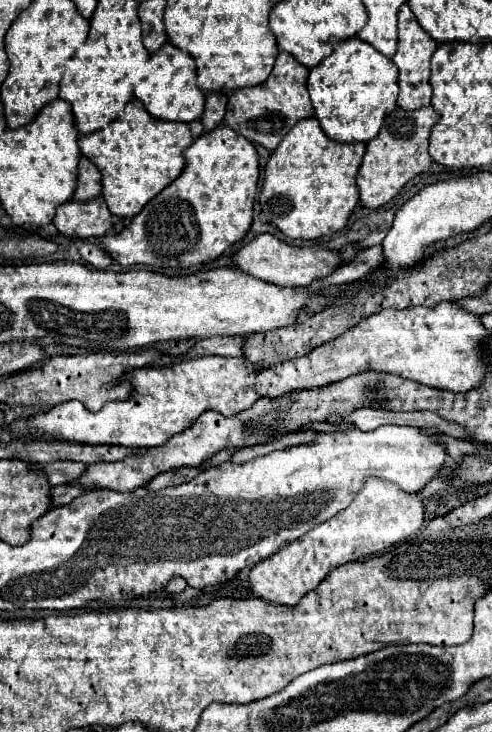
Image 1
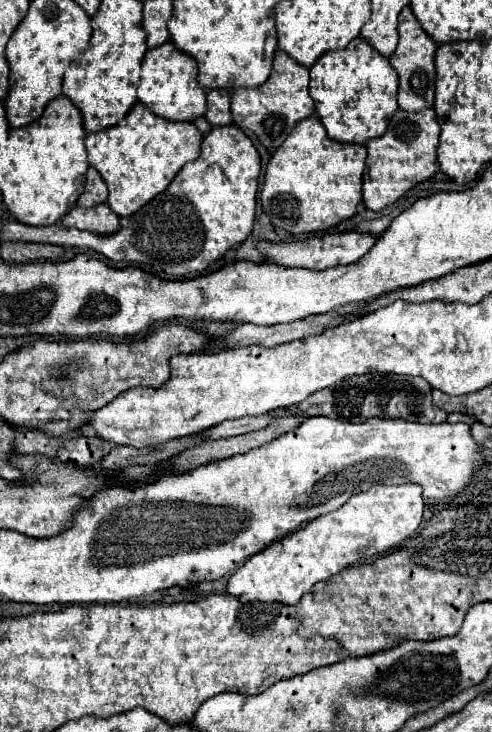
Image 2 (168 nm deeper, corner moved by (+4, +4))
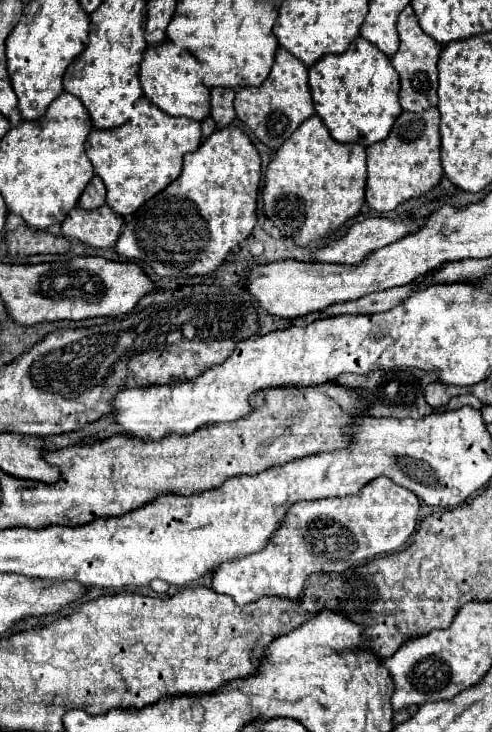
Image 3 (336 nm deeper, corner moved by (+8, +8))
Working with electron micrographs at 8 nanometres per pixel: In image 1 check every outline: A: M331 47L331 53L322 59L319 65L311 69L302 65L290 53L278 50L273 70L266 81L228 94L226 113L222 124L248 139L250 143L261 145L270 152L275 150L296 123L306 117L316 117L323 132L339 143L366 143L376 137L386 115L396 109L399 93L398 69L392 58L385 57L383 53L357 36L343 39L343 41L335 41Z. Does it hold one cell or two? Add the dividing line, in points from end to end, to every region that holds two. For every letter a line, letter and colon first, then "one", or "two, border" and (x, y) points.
A: two, border (310, 69), (306, 78), (306, 89), (314, 116)

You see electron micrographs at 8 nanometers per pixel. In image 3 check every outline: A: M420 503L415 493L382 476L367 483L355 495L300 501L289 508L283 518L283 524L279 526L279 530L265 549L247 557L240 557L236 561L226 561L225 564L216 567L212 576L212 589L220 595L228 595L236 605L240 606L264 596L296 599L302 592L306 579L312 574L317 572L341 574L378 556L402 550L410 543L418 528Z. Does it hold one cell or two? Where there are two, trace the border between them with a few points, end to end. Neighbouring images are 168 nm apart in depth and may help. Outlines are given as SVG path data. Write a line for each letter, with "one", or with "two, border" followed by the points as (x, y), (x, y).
A: one

